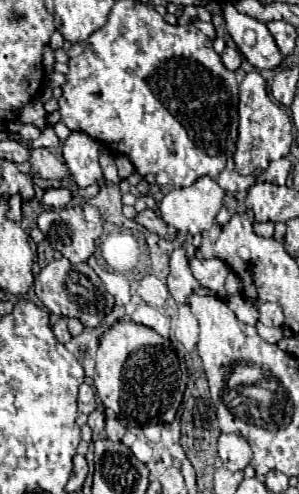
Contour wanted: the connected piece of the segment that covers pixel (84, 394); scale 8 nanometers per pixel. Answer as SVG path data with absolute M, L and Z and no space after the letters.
M81 384L79 386L79 412L81 414L91 414L95 410L95 406L97 406L95 392L87 384Z

